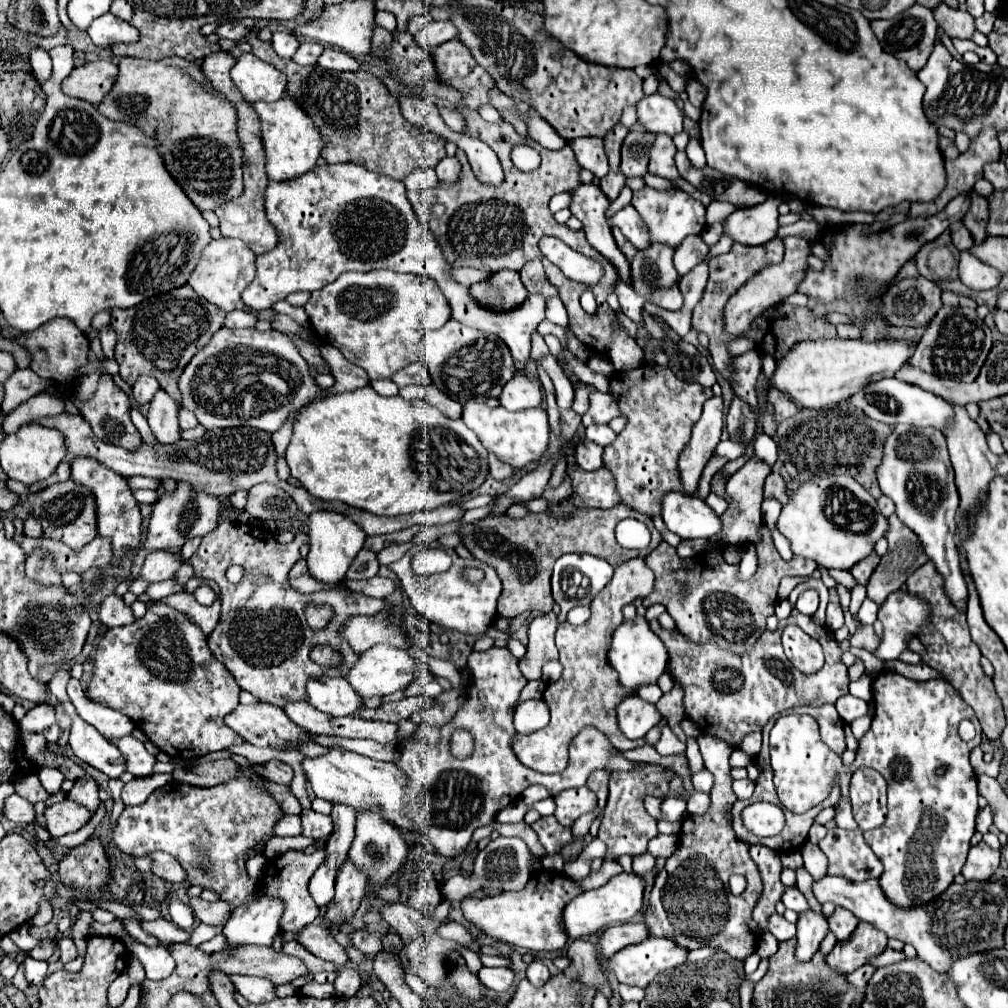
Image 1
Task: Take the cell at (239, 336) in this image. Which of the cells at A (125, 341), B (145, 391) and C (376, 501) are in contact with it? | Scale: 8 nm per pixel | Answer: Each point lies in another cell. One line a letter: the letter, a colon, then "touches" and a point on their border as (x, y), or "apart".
A: touches (189, 361)
B: apart
C: touches (309, 403)

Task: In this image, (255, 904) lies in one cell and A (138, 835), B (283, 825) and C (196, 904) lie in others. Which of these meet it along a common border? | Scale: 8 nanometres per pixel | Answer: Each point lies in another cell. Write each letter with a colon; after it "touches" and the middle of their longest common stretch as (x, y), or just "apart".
A: touches (248, 898)
B: apart
C: touches (229, 916)

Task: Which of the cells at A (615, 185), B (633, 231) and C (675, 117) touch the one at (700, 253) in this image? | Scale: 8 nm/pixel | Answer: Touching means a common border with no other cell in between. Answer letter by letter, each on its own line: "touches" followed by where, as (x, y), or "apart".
A: apart
B: apart
C: apart

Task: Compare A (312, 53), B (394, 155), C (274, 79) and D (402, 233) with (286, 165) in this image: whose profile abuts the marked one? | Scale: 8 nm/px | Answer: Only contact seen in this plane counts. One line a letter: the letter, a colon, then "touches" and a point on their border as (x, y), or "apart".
A: apart
B: touches (310, 121)
C: touches (266, 100)
D: touches (293, 177)

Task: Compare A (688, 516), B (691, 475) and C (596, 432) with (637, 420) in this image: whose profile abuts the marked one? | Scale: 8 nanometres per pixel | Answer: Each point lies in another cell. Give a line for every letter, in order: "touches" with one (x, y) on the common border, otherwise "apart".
A: touches (665, 495)
B: touches (688, 442)
C: touches (612, 442)

